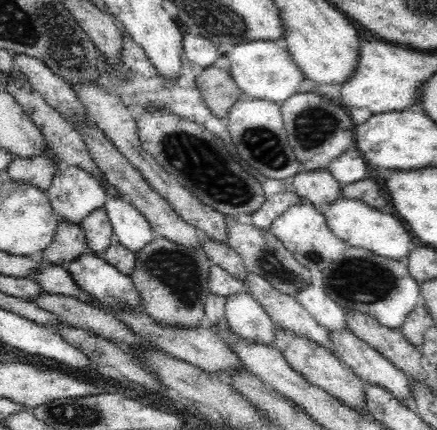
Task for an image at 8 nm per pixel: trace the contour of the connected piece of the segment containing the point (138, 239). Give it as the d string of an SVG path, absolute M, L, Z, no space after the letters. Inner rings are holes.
M117 194L104 203L109 222L113 227L114 240L138 253L147 243L154 241L155 233L145 215L124 196Z

